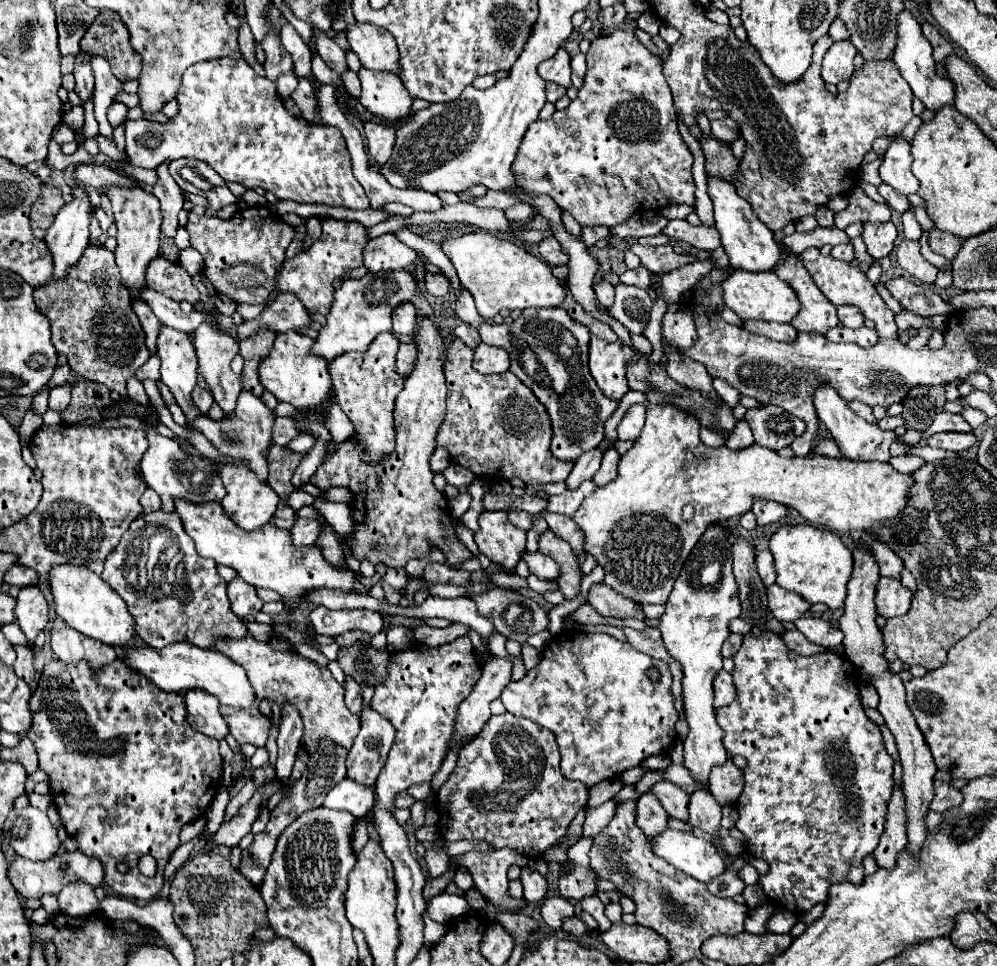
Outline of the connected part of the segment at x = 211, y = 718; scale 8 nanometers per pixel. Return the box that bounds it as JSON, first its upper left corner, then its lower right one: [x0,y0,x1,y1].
[186,690,230,740]

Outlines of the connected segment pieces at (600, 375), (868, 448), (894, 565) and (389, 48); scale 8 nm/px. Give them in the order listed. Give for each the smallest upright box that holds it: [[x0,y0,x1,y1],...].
[[590,336,632,402],[814,382,896,462],[866,538,904,580],[346,24,400,74]]

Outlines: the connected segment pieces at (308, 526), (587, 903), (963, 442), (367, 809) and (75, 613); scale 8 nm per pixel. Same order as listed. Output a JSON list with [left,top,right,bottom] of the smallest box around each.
[[290,518,318,546],[580,894,610,930],[926,434,976,452],[324,778,374,816],[48,564,136,646]]

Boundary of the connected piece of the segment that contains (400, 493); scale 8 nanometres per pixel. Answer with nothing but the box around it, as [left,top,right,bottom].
[310,316,472,568]

